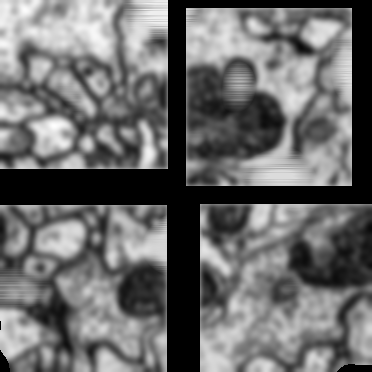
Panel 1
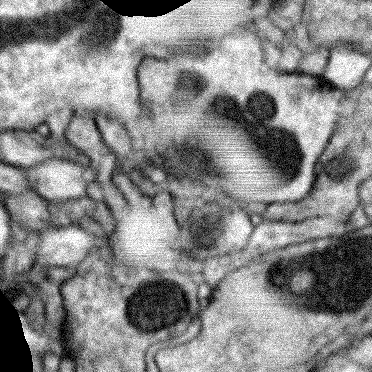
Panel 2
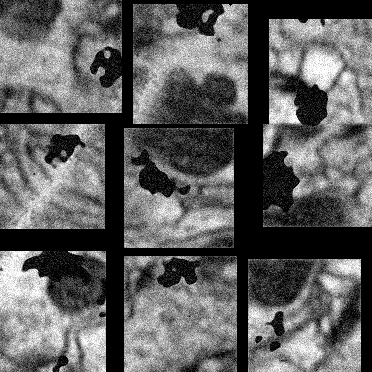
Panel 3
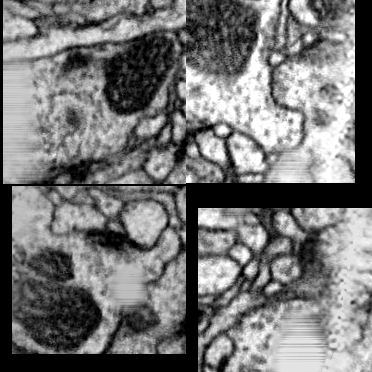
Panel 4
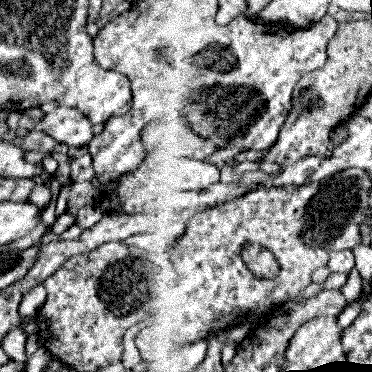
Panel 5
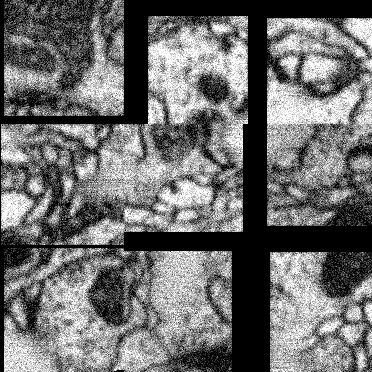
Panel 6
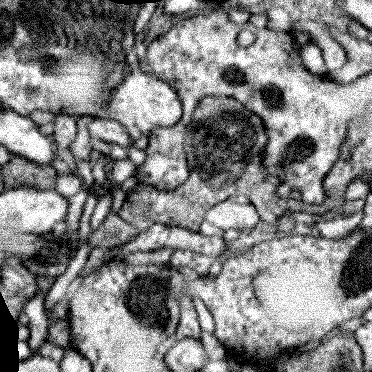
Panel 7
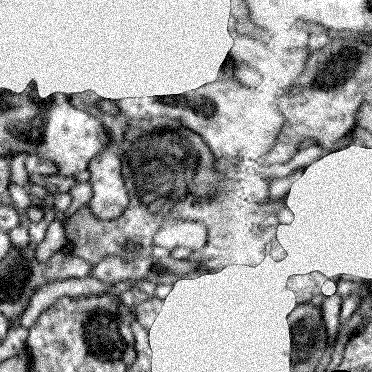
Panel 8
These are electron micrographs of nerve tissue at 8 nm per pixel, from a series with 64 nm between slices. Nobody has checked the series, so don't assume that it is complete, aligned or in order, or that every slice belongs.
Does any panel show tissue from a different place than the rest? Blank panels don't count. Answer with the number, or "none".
none

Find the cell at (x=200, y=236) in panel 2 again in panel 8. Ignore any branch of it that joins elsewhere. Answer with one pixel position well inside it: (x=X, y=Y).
(x=192, y=235)

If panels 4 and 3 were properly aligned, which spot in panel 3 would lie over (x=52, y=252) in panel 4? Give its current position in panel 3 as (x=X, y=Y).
(x=216, y=79)

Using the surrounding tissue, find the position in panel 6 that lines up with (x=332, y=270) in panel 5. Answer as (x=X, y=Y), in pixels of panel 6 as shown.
(x=343, y=322)

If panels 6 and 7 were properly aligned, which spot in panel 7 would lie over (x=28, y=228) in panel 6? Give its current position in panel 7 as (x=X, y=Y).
(x=65, y=232)

